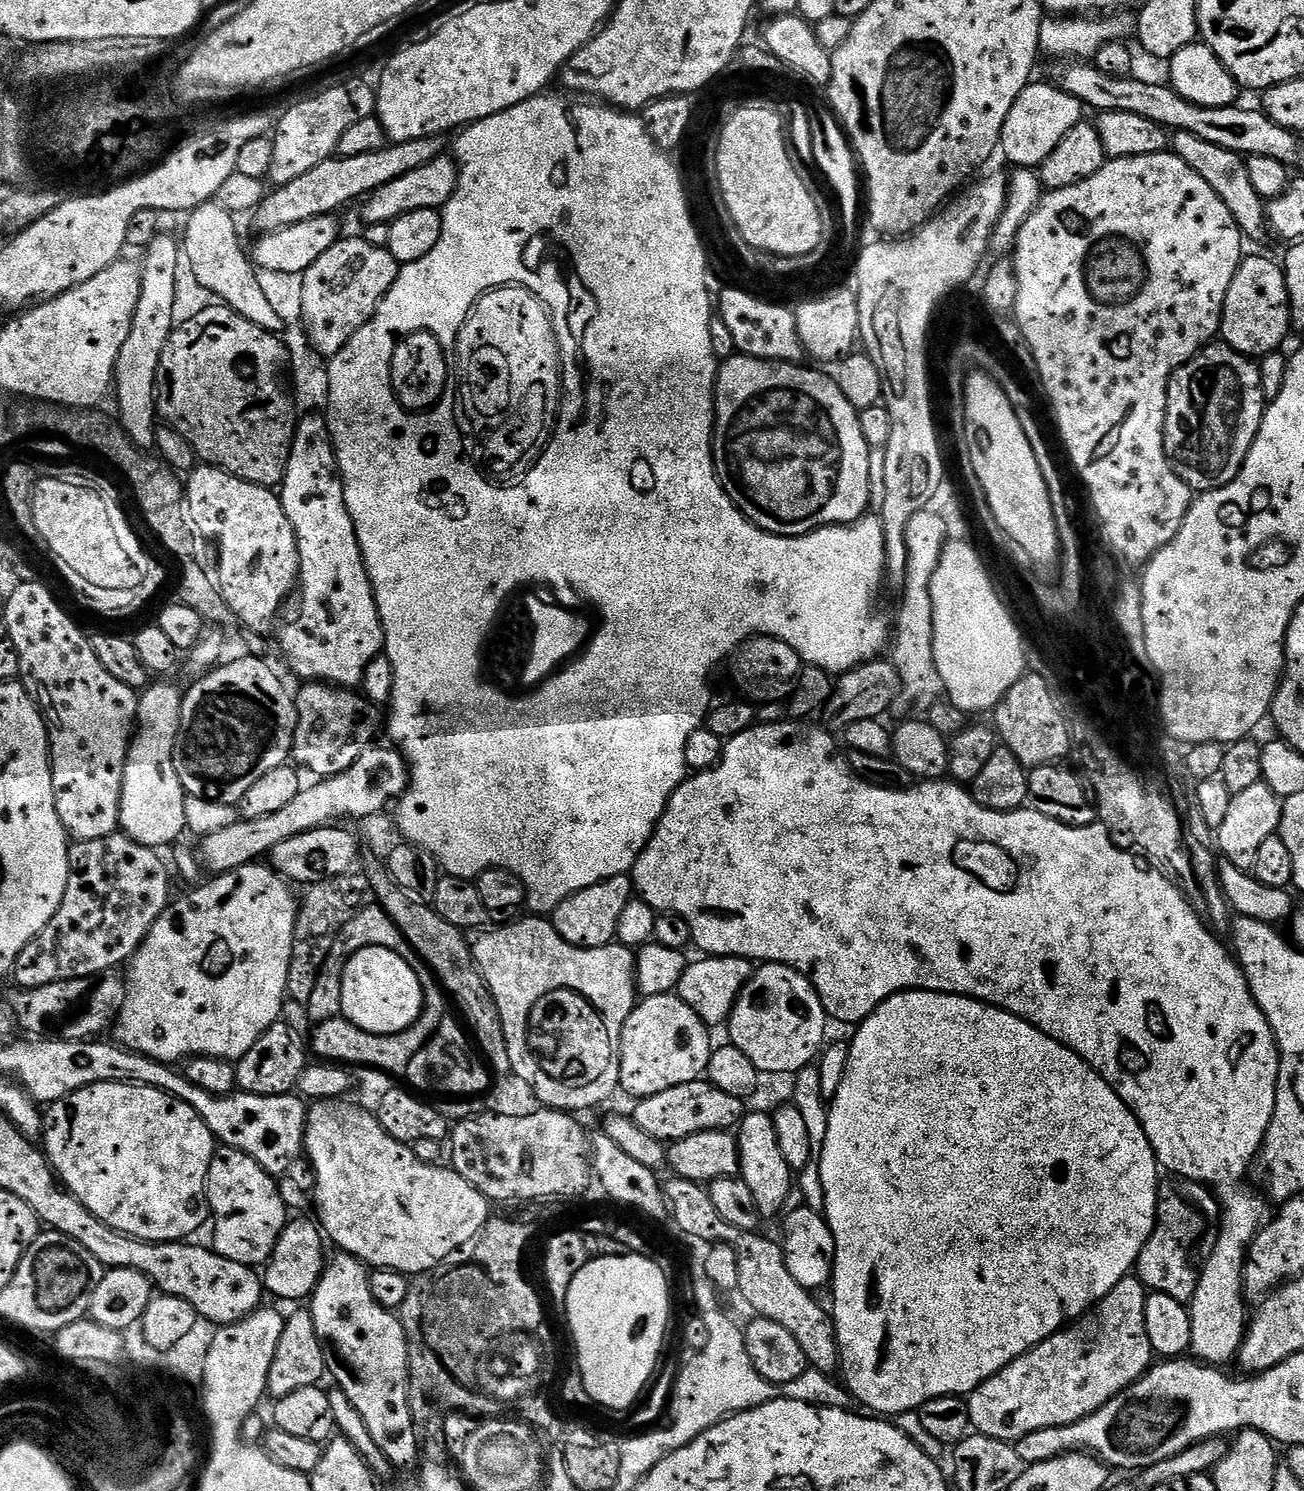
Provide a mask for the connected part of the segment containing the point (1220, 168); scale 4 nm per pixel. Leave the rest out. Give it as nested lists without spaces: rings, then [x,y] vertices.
[[[1176,132],[1171,137],[1170,148],[1178,158],[1182,158],[1182,162],[1186,162],[1186,166],[1190,166],[1190,170],[1206,178],[1210,190],[1214,190],[1214,194],[1218,194],[1218,198],[1226,202],[1226,210],[1234,214],[1234,222],[1238,222],[1241,236],[1249,241],[1264,240],[1270,236],[1266,202],[1250,183],[1250,170],[1245,157],[1238,155],[1234,150],[1222,150],[1222,146],[1216,146],[1186,132]]]

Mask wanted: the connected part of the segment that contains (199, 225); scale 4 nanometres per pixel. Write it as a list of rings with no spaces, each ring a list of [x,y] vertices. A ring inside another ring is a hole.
[[[209,202],[187,213],[188,225],[182,236],[182,249],[191,257],[191,265],[198,282],[217,296],[219,303],[227,304],[242,318],[254,322],[267,332],[283,333],[284,320],[272,305],[266,289],[260,285],[261,277],[252,263],[246,248],[240,245],[240,232],[236,229],[237,217],[219,202]]]

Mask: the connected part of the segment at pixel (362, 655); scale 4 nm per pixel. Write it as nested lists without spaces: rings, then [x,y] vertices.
[[[324,414],[301,415],[296,421],[296,433],[294,434],[294,442],[290,450],[290,458],[288,459],[288,469],[284,475],[284,482],[278,489],[280,505],[286,510],[286,518],[290,518],[290,526],[296,535],[298,542],[298,554],[300,555],[300,579],[298,581],[298,596],[300,592],[300,613],[296,616],[296,621],[289,628],[284,628],[280,632],[280,652],[284,655],[286,663],[292,667],[292,672],[304,682],[323,682],[325,684],[335,684],[341,688],[355,689],[357,686],[363,685],[364,675],[366,674],[366,666],[370,666],[370,662],[374,657],[384,652],[384,627],[382,626],[382,618],[380,611],[376,605],[376,592],[372,588],[372,583],[368,577],[368,571],[364,565],[362,558],[362,550],[358,542],[358,534],[354,522],[350,518],[350,510],[346,506],[346,494],[344,493],[344,480],[340,477],[340,467],[336,461],[336,451],[332,445],[332,436],[328,432],[328,418]]]

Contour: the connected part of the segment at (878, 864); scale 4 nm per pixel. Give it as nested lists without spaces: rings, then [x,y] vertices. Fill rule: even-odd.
[[[781,722],[781,723],[778,723],[778,724],[761,724],[761,723],[757,723],[757,724],[756,724],[756,725],[755,725],[755,726],[753,726],[753,727],[751,727],[751,728],[748,728],[748,729],[747,729],[747,730],[746,730],[746,731],[744,731],[744,732],[743,732],[743,733],[742,733],[742,734],[738,734],[738,735],[737,735],[737,736],[735,736],[735,737],[734,737],[734,738],[733,738],[733,739],[732,739],[732,740],[730,740],[730,741],[727,741],[727,743],[725,743],[725,745],[724,745],[724,753],[723,753],[723,754],[722,754],[722,758],[721,758],[721,759],[720,759],[720,763],[719,763],[719,764],[717,764],[717,765],[716,765],[716,767],[715,767],[715,768],[711,768],[711,769],[710,769],[710,770],[706,770],[706,771],[705,771],[705,772],[697,772],[697,773],[695,773],[695,774],[692,774],[692,775],[689,775],[689,776],[688,776],[688,777],[687,777],[687,778],[685,778],[685,779],[684,779],[684,781],[682,781],[682,782],[681,782],[681,783],[680,783],[680,785],[679,785],[679,786],[678,786],[678,790],[674,790],[674,794],[673,794],[673,795],[672,795],[672,797],[671,797],[671,798],[670,798],[670,802],[669,802],[669,803],[668,803],[668,805],[667,805],[667,806],[666,806],[666,810],[665,810],[665,811],[664,811],[664,813],[663,813],[663,814],[662,814],[662,818],[661,818],[661,819],[660,819],[660,821],[658,821],[658,822],[657,822],[657,824],[656,824],[656,829],[655,829],[655,830],[654,830],[654,834],[653,834],[653,835],[652,835],[652,837],[651,837],[651,838],[650,838],[650,842],[649,842],[649,843],[648,843],[648,845],[647,845],[647,846],[646,846],[646,847],[644,847],[644,852],[643,852],[643,853],[642,853],[642,855],[641,855],[641,856],[639,856],[639,857],[638,857],[638,858],[637,858],[637,859],[636,859],[636,865],[635,865],[635,866],[634,866],[634,867],[633,867],[633,868],[632,868],[632,870],[631,870],[631,873],[630,873],[630,875],[631,875],[631,877],[632,877],[632,883],[633,883],[633,885],[634,885],[634,888],[635,888],[635,891],[636,891],[636,892],[637,892],[637,893],[638,893],[638,896],[639,896],[639,899],[641,899],[641,900],[644,900],[644,901],[645,901],[645,902],[646,902],[646,903],[647,903],[647,904],[649,904],[649,906],[651,906],[651,908],[654,908],[654,909],[656,909],[656,911],[657,911],[657,913],[662,913],[662,912],[677,912],[677,913],[678,913],[678,914],[679,914],[679,915],[680,915],[680,916],[681,916],[681,917],[682,917],[682,918],[686,918],[686,922],[690,922],[690,930],[691,930],[691,931],[692,931],[692,944],[693,944],[693,945],[695,945],[695,947],[697,947],[697,946],[698,946],[698,947],[700,947],[700,948],[701,948],[701,950],[702,950],[702,951],[704,951],[704,952],[701,952],[701,953],[704,953],[704,954],[707,954],[707,955],[708,955],[708,956],[740,956],[740,957],[742,957],[742,959],[743,959],[743,960],[751,960],[751,961],[753,961],[753,962],[763,962],[763,963],[765,963],[765,964],[785,964],[785,965],[786,965],[786,966],[790,966],[790,967],[791,967],[791,968],[793,968],[793,969],[794,969],[794,970],[798,970],[798,971],[799,971],[799,972],[801,972],[801,973],[802,973],[802,975],[803,975],[803,976],[804,976],[804,977],[806,977],[806,979],[808,979],[808,980],[809,980],[809,982],[810,982],[810,983],[811,983],[811,984],[812,984],[812,985],[813,985],[813,986],[814,986],[814,990],[815,990],[815,991],[816,991],[816,993],[817,993],[817,994],[818,994],[818,998],[819,998],[819,999],[820,999],[820,1001],[821,1001],[821,1002],[822,1002],[822,1006],[823,1006],[823,1007],[824,1007],[824,1012],[825,1012],[825,1013],[826,1013],[826,1014],[827,1014],[827,1015],[828,1015],[828,1017],[829,1017],[829,1018],[831,1018],[831,1019],[832,1019],[832,1020],[833,1020],[833,1021],[835,1021],[835,1023],[836,1023],[836,1020],[837,1020],[837,1022],[838,1022],[838,1023],[840,1023],[840,1024],[852,1024],[852,1025],[851,1025],[851,1026],[858,1026],[858,1025],[859,1025],[859,1024],[861,1024],[861,1022],[862,1022],[862,1021],[864,1021],[864,1020],[865,1020],[865,1019],[866,1019],[866,1017],[868,1017],[868,1016],[869,1016],[869,1015],[870,1015],[870,1014],[874,1014],[874,1010],[875,1010],[875,1009],[876,1009],[876,1008],[877,1008],[877,1007],[878,1007],[878,1006],[879,1006],[879,1005],[880,1005],[880,1004],[881,1004],[881,1003],[882,1003],[882,1002],[886,1002],[886,998],[890,998],[890,997],[891,997],[891,996],[893,996],[893,995],[894,995],[894,993],[896,993],[896,992],[911,992],[911,991],[913,991],[913,990],[923,990],[923,991],[926,991],[926,992],[951,992],[951,993],[952,993],[952,995],[954,995],[954,996],[968,996],[968,997],[970,997],[970,998],[971,998],[971,1000],[981,1000],[981,1002],[983,1002],[983,1004],[990,1004],[990,1005],[992,1005],[992,1007],[994,1007],[994,1008],[1001,1008],[1001,1010],[1003,1010],[1003,1012],[1009,1012],[1009,1013],[1010,1013],[1010,1014],[1014,1014],[1014,1015],[1015,1015],[1015,1016],[1017,1016],[1017,1017],[1018,1017],[1018,1018],[1022,1018],[1022,1019],[1023,1019],[1023,1020],[1025,1020],[1025,1021],[1026,1021],[1026,1022],[1030,1022],[1030,1023],[1031,1023],[1031,1024],[1033,1024],[1033,1025],[1034,1025],[1034,1026],[1035,1026],[1035,1027],[1036,1027],[1036,1028],[1040,1028],[1040,1029],[1041,1029],[1041,1030],[1042,1030],[1042,1034],[1046,1034],[1046,1035],[1047,1035],[1047,1036],[1049,1036],[1049,1037],[1050,1037],[1050,1038],[1054,1038],[1054,1039],[1055,1039],[1055,1040],[1056,1040],[1056,1041],[1058,1041],[1058,1043],[1059,1043],[1059,1044],[1064,1044],[1064,1045],[1065,1045],[1065,1046],[1066,1046],[1066,1047],[1067,1047],[1067,1048],[1069,1048],[1069,1049],[1070,1049],[1070,1050],[1074,1050],[1074,1051],[1075,1051],[1075,1052],[1077,1052],[1077,1054],[1078,1054],[1078,1055],[1079,1055],[1079,1056],[1081,1056],[1081,1057],[1082,1057],[1082,1058],[1083,1058],[1083,1060],[1084,1060],[1084,1061],[1086,1061],[1086,1062],[1087,1062],[1087,1064],[1088,1064],[1088,1065],[1090,1065],[1090,1067],[1091,1067],[1091,1068],[1093,1068],[1093,1070],[1095,1070],[1095,1071],[1096,1071],[1096,1072],[1097,1072],[1097,1073],[1098,1073],[1098,1074],[1099,1074],[1099,1075],[1100,1075],[1100,1077],[1102,1077],[1102,1078],[1103,1078],[1103,1080],[1105,1080],[1105,1081],[1106,1081],[1106,1083],[1107,1083],[1107,1084],[1108,1084],[1108,1085],[1110,1085],[1110,1087],[1111,1087],[1111,1088],[1112,1088],[1112,1089],[1114,1089],[1114,1091],[1115,1091],[1115,1092],[1116,1092],[1116,1093],[1117,1093],[1117,1094],[1118,1094],[1118,1098],[1122,1098],[1122,1102],[1126,1102],[1126,1106],[1127,1106],[1127,1107],[1128,1107],[1128,1109],[1130,1109],[1130,1111],[1132,1111],[1132,1113],[1133,1113],[1133,1114],[1135,1114],[1135,1115],[1136,1115],[1136,1117],[1137,1117],[1137,1118],[1138,1118],[1138,1122],[1139,1122],[1139,1123],[1140,1123],[1140,1125],[1141,1125],[1141,1126],[1142,1126],[1142,1130],[1143,1130],[1143,1131],[1144,1131],[1144,1133],[1145,1133],[1145,1134],[1146,1134],[1146,1138],[1150,1138],[1150,1146],[1151,1146],[1151,1147],[1152,1147],[1152,1149],[1153,1149],[1153,1150],[1154,1150],[1154,1154],[1155,1154],[1155,1155],[1156,1155],[1156,1163],[1157,1163],[1157,1164],[1159,1164],[1159,1165],[1160,1165],[1160,1167],[1161,1167],[1161,1169],[1163,1169],[1163,1171],[1164,1171],[1164,1172],[1165,1172],[1165,1173],[1168,1173],[1168,1172],[1173,1172],[1173,1174],[1174,1174],[1174,1175],[1176,1175],[1176,1176],[1185,1176],[1185,1177],[1184,1177],[1184,1178],[1183,1178],[1183,1179],[1184,1179],[1184,1180],[1185,1180],[1185,1181],[1188,1181],[1188,1182],[1195,1182],[1195,1183],[1197,1183],[1197,1184],[1202,1184],[1202,1185],[1205,1185],[1205,1186],[1207,1186],[1207,1187],[1209,1187],[1209,1188],[1211,1188],[1211,1189],[1213,1189],[1213,1190],[1214,1190],[1214,1195],[1215,1195],[1215,1197],[1216,1197],[1216,1199],[1217,1199],[1217,1201],[1218,1201],[1218,1204],[1219,1204],[1219,1207],[1220,1207],[1220,1208],[1221,1208],[1221,1209],[1222,1209],[1222,1211],[1221,1211],[1221,1212],[1220,1212],[1220,1213],[1219,1213],[1219,1216],[1218,1216],[1218,1221],[1219,1221],[1219,1220],[1220,1220],[1220,1233],[1218,1233],[1218,1234],[1217,1234],[1217,1236],[1216,1236],[1216,1245],[1214,1245],[1214,1246],[1213,1246],[1213,1248],[1212,1248],[1212,1253],[1210,1253],[1210,1254],[1209,1254],[1209,1256],[1208,1256],[1208,1261],[1206,1261],[1206,1262],[1205,1262],[1205,1264],[1204,1264],[1204,1269],[1203,1269],[1203,1268],[1202,1268],[1202,1267],[1201,1267],[1201,1268],[1200,1268],[1200,1269],[1199,1269],[1199,1272],[1198,1272],[1198,1275],[1197,1275],[1197,1277],[1196,1277],[1196,1289],[1195,1289],[1195,1290],[1194,1290],[1194,1294],[1193,1294],[1193,1295],[1192,1295],[1192,1303],[1191,1303],[1191,1305],[1190,1305],[1190,1311],[1191,1311],[1191,1313],[1192,1313],[1192,1321],[1191,1321],[1191,1322],[1190,1322],[1190,1352],[1191,1352],[1191,1355],[1192,1355],[1192,1356],[1193,1356],[1193,1357],[1195,1357],[1195,1359],[1197,1359],[1197,1360],[1199,1360],[1199,1361],[1201,1361],[1201,1362],[1203,1362],[1203,1363],[1205,1363],[1205,1364],[1211,1364],[1211,1365],[1213,1365],[1213,1366],[1228,1366],[1228,1365],[1224,1365],[1224,1364],[1228,1364],[1228,1363],[1230,1363],[1230,1362],[1231,1362],[1231,1360],[1232,1360],[1232,1363],[1233,1363],[1233,1361],[1235,1361],[1235,1360],[1236,1360],[1236,1359],[1237,1359],[1237,1357],[1239,1357],[1239,1355],[1240,1355],[1240,1348],[1241,1348],[1241,1346],[1243,1346],[1243,1345],[1244,1345],[1244,1333],[1245,1333],[1245,1331],[1246,1331],[1246,1316],[1245,1316],[1245,1320],[1244,1320],[1244,1304],[1245,1304],[1245,1305],[1246,1305],[1246,1297],[1245,1297],[1245,1294],[1244,1294],[1244,1261],[1245,1261],[1245,1259],[1246,1259],[1246,1257],[1247,1257],[1247,1254],[1248,1254],[1248,1245],[1249,1245],[1249,1244],[1251,1244],[1251,1243],[1252,1243],[1252,1239],[1254,1239],[1254,1237],[1256,1237],[1256,1234],[1257,1234],[1257,1232],[1259,1232],[1259,1231],[1260,1231],[1260,1229],[1261,1229],[1261,1227],[1262,1227],[1262,1225],[1263,1225],[1263,1224],[1264,1224],[1264,1223],[1265,1223],[1265,1220],[1266,1220],[1266,1217],[1267,1217],[1267,1216],[1268,1216],[1268,1215],[1269,1215],[1269,1212],[1268,1212],[1268,1208],[1267,1208],[1267,1206],[1266,1206],[1266,1205],[1264,1205],[1264,1200],[1263,1200],[1263,1198],[1262,1198],[1262,1197],[1260,1197],[1260,1196],[1259,1196],[1259,1194],[1258,1194],[1258,1193],[1256,1193],[1256,1192],[1255,1192],[1255,1190],[1254,1190],[1254,1189],[1252,1189],[1252,1188],[1251,1188],[1251,1186],[1250,1186],[1250,1185],[1248,1185],[1248,1184],[1243,1184],[1243,1182],[1242,1182],[1242,1181],[1240,1181],[1240,1179],[1242,1179],[1242,1178],[1243,1178],[1243,1176],[1244,1176],[1244,1175],[1246,1175],[1246,1174],[1247,1174],[1247,1172],[1248,1172],[1248,1167],[1250,1167],[1250,1166],[1251,1166],[1251,1164],[1252,1164],[1252,1159],[1254,1159],[1254,1158],[1255,1158],[1255,1156],[1256,1156],[1256,1159],[1257,1159],[1257,1157],[1259,1157],[1259,1156],[1260,1156],[1260,1155],[1261,1155],[1261,1152],[1262,1152],[1262,1149],[1263,1149],[1263,1147],[1264,1147],[1264,1136],[1265,1136],[1265,1135],[1266,1135],[1266,1133],[1267,1133],[1267,1132],[1268,1132],[1268,1127],[1269,1127],[1269,1126],[1270,1126],[1270,1122],[1271,1122],[1271,1121],[1272,1121],[1272,1115],[1273,1115],[1273,1114],[1274,1114],[1274,1106],[1275,1106],[1275,1105],[1276,1105],[1276,1083],[1277,1083],[1277,1082],[1278,1082],[1278,1070],[1279,1070],[1279,1069],[1280,1069],[1280,1051],[1279,1051],[1279,1050],[1278,1050],[1278,1049],[1277,1049],[1277,1048],[1276,1048],[1276,1039],[1275,1039],[1275,1038],[1274,1038],[1274,1034],[1273,1034],[1273,1033],[1272,1033],[1272,1027],[1270,1027],[1270,1025],[1269,1025],[1269,1024],[1268,1024],[1268,1020],[1267,1020],[1267,1019],[1266,1019],[1266,1017],[1264,1017],[1264,1015],[1263,1015],[1263,1014],[1262,1014],[1262,1010],[1261,1010],[1261,1009],[1260,1009],[1260,1007],[1259,1007],[1259,1006],[1257,1006],[1257,1004],[1256,1004],[1256,999],[1254,999],[1254,997],[1252,997],[1252,992],[1251,992],[1251,991],[1250,991],[1250,989],[1249,989],[1249,988],[1248,988],[1248,979],[1247,979],[1247,978],[1245,978],[1245,977],[1244,977],[1244,972],[1243,972],[1243,971],[1242,971],[1242,969],[1240,969],[1240,965],[1239,965],[1239,963],[1237,963],[1237,961],[1236,961],[1236,960],[1235,960],[1235,959],[1234,959],[1234,956],[1233,956],[1233,953],[1232,953],[1232,952],[1231,952],[1231,951],[1229,951],[1229,949],[1228,949],[1228,948],[1227,948],[1227,947],[1225,947],[1225,948],[1226,948],[1226,949],[1224,949],[1224,948],[1223,948],[1223,946],[1222,946],[1222,945],[1220,945],[1220,944],[1219,944],[1219,942],[1218,942],[1218,941],[1216,941],[1216,940],[1215,940],[1215,938],[1214,938],[1214,937],[1212,937],[1212,936],[1211,936],[1211,934],[1210,934],[1210,933],[1208,933],[1208,928],[1207,928],[1207,926],[1206,926],[1206,925],[1204,925],[1204,924],[1203,924],[1203,922],[1202,922],[1202,921],[1200,921],[1200,920],[1203,920],[1203,919],[1201,919],[1201,917],[1200,917],[1200,916],[1199,916],[1199,915],[1198,915],[1198,913],[1197,913],[1197,911],[1196,911],[1196,909],[1195,909],[1195,908],[1193,908],[1193,907],[1192,907],[1192,906],[1191,906],[1191,905],[1190,905],[1190,904],[1189,904],[1189,902],[1188,902],[1188,897],[1186,897],[1186,896],[1185,896],[1185,895],[1184,895],[1184,894],[1183,894],[1183,892],[1180,892],[1180,891],[1179,891],[1179,890],[1178,890],[1178,889],[1176,889],[1176,888],[1175,888],[1175,887],[1173,887],[1173,886],[1172,886],[1172,885],[1171,885],[1171,884],[1170,884],[1170,883],[1169,883],[1169,882],[1167,882],[1167,881],[1166,881],[1166,880],[1164,880],[1164,878],[1162,878],[1162,876],[1160,876],[1160,874],[1159,874],[1159,872],[1158,872],[1158,870],[1156,870],[1156,869],[1154,869],[1154,868],[1151,868],[1151,867],[1149,867],[1149,864],[1148,864],[1148,861],[1147,861],[1147,860],[1145,860],[1145,859],[1144,859],[1144,858],[1141,858],[1141,857],[1140,857],[1140,856],[1139,856],[1139,855],[1137,855],[1137,853],[1136,853],[1136,852],[1135,852],[1135,851],[1132,851],[1132,850],[1125,850],[1125,849],[1122,849],[1122,848],[1120,848],[1120,847],[1118,847],[1118,846],[1117,846],[1117,845],[1116,845],[1116,844],[1115,844],[1115,843],[1114,843],[1114,842],[1113,842],[1113,841],[1112,841],[1112,840],[1111,840],[1111,838],[1110,838],[1110,837],[1109,837],[1109,836],[1108,836],[1108,832],[1107,832],[1107,830],[1106,830],[1106,829],[1105,829],[1105,828],[1104,828],[1104,827],[1103,827],[1103,825],[1102,825],[1102,824],[1101,824],[1101,823],[1099,823],[1099,822],[1097,822],[1097,823],[1094,823],[1094,824],[1090,824],[1090,825],[1088,825],[1088,827],[1087,827],[1087,828],[1073,828],[1073,827],[1072,827],[1072,825],[1070,825],[1070,824],[1063,824],[1063,823],[1062,823],[1062,822],[1058,822],[1058,821],[1057,821],[1057,820],[1055,820],[1055,819],[1054,819],[1054,818],[1046,818],[1046,814],[1042,814],[1042,813],[1041,813],[1041,812],[1037,812],[1037,811],[1035,811],[1035,810],[1033,810],[1033,809],[1032,809],[1032,808],[1031,808],[1031,807],[1028,807],[1028,806],[1025,806],[1025,807],[1022,807],[1022,808],[1018,808],[1018,809],[1016,809],[1016,811],[1014,811],[1014,812],[995,812],[995,811],[994,811],[994,810],[990,810],[990,809],[989,809],[989,808],[987,808],[987,807],[986,807],[986,806],[982,806],[982,805],[981,805],[981,804],[979,804],[979,803],[978,803],[978,802],[977,802],[977,800],[975,800],[975,799],[974,799],[974,797],[973,797],[973,796],[972,796],[972,793],[971,793],[971,791],[969,791],[969,789],[968,789],[968,788],[967,788],[967,787],[964,787],[964,786],[961,786],[961,785],[960,785],[960,784],[959,784],[959,783],[956,783],[956,782],[920,782],[920,783],[917,783],[917,785],[916,785],[916,787],[915,787],[915,788],[910,788],[910,789],[908,789],[908,791],[906,791],[906,792],[891,792],[891,791],[890,791],[890,790],[886,790],[886,789],[885,789],[885,788],[879,788],[879,787],[878,787],[878,786],[874,786],[874,785],[873,785],[873,784],[871,784],[871,783],[870,783],[870,781],[868,781],[868,780],[863,780],[863,779],[862,779],[862,778],[861,778],[861,777],[860,777],[860,776],[857,776],[857,775],[856,775],[856,773],[855,773],[855,772],[853,772],[853,770],[852,770],[852,767],[850,767],[850,765],[849,765],[849,764],[848,764],[848,758],[847,758],[847,755],[845,755],[845,753],[844,753],[844,752],[843,752],[843,751],[842,751],[842,752],[841,752],[841,753],[840,753],[840,748],[841,748],[841,745],[840,745],[840,744],[839,744],[839,743],[838,743],[838,740],[837,740],[837,744],[838,744],[838,745],[836,745],[836,740],[835,740],[835,738],[834,738],[834,737],[832,737],[832,736],[835,736],[835,735],[833,735],[833,733],[832,733],[832,732],[831,732],[831,731],[829,731],[829,729],[828,729],[828,728],[827,728],[827,727],[824,727],[824,726],[821,726],[821,728],[819,728],[819,726],[818,726],[818,725],[816,725],[816,724],[812,724],[812,723],[816,723],[816,722],[791,722],[791,723],[792,723],[792,724],[788,724],[788,723],[789,723],[789,722]]]

